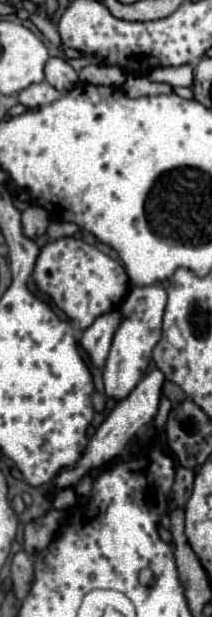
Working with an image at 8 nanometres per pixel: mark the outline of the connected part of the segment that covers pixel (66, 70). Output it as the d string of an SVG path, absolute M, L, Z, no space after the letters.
M50 57L44 67L46 81L60 93L68 93L78 83L78 73L64 57Z

